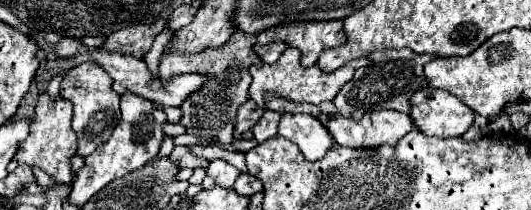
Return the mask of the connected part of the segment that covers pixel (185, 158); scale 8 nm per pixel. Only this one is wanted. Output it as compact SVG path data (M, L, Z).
M175 146L169 157L173 162L177 162L175 166L183 166L183 168L207 168L209 164L205 158L193 156L186 146Z

